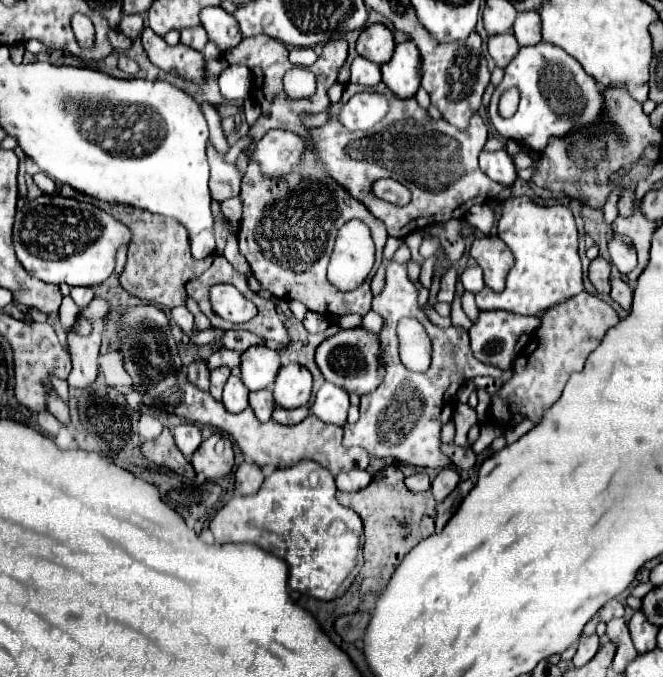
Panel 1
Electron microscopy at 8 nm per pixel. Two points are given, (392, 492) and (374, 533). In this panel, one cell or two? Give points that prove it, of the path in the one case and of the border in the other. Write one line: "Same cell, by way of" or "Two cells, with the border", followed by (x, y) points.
Same cell, by way of (386, 513)

